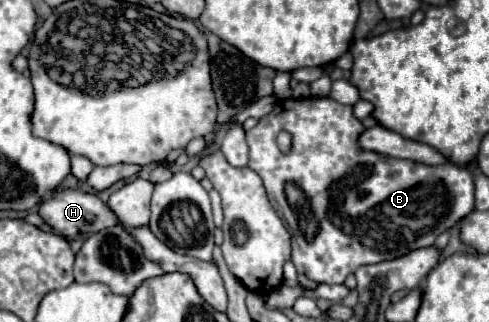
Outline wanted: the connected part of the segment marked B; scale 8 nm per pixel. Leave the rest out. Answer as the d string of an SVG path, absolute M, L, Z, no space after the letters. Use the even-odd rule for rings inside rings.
M311 96L279 100L275 108L247 132L249 168L261 176L271 206L291 232L291 260L299 274L317 284L343 284L359 266L393 260L411 250L431 246L441 232L455 226L473 210L473 178L467 168L453 164L427 166L413 160L395 160L377 152L365 152L357 146L357 136L363 130L351 106L339 104L333 98ZM281 130L291 134L289 152L281 152L277 146L277 134ZM343 182L349 182L349 186L343 188ZM289 188L299 188L303 198L291 202Z

